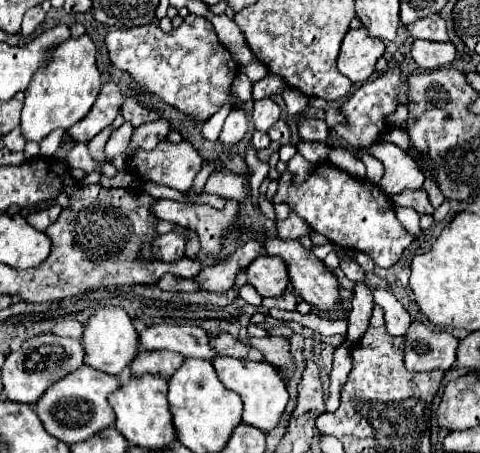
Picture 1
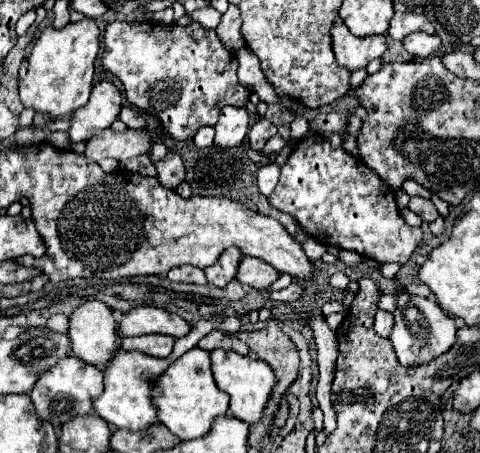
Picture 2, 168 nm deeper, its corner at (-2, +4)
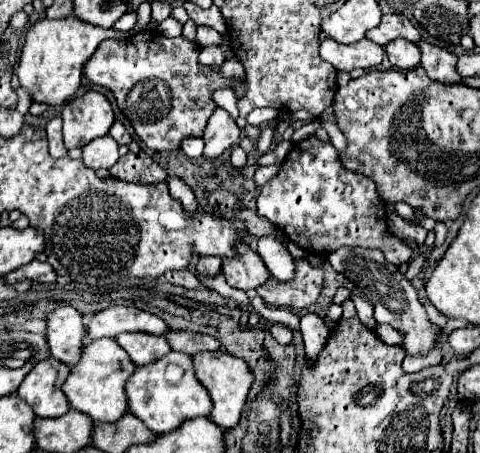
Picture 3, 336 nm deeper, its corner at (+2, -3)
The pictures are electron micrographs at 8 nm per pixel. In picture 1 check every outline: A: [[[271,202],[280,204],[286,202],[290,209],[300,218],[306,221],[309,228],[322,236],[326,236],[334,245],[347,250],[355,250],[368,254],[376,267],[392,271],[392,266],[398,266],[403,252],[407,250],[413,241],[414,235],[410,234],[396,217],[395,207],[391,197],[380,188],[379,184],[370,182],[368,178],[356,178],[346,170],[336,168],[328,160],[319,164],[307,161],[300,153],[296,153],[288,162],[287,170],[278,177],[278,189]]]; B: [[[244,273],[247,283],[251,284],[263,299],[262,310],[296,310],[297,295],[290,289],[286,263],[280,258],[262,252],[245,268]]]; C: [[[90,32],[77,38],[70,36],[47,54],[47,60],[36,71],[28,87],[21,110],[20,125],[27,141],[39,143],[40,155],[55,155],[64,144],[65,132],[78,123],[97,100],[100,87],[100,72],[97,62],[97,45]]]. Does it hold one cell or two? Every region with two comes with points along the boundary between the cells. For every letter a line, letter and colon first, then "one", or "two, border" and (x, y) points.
A: two, border (316, 165), (300, 183), (293, 179), (293, 176), (287, 169)
B: two, border (289, 288), (280, 295), (266, 296), (263, 299)
C: two, border (65, 131), (61, 127), (52, 129), (39, 143)

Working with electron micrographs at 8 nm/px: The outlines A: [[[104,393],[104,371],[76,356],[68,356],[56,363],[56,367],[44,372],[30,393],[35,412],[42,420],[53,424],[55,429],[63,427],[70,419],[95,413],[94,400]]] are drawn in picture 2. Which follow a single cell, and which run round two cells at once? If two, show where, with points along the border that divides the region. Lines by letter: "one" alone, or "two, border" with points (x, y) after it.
A: one

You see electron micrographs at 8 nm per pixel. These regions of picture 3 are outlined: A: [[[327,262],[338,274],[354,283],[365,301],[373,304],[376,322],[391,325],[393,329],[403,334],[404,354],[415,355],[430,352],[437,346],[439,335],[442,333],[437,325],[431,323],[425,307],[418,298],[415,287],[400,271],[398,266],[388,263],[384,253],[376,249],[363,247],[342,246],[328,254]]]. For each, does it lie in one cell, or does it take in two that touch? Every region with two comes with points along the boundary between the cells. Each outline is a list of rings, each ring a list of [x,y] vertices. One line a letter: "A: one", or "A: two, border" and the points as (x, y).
A: one

